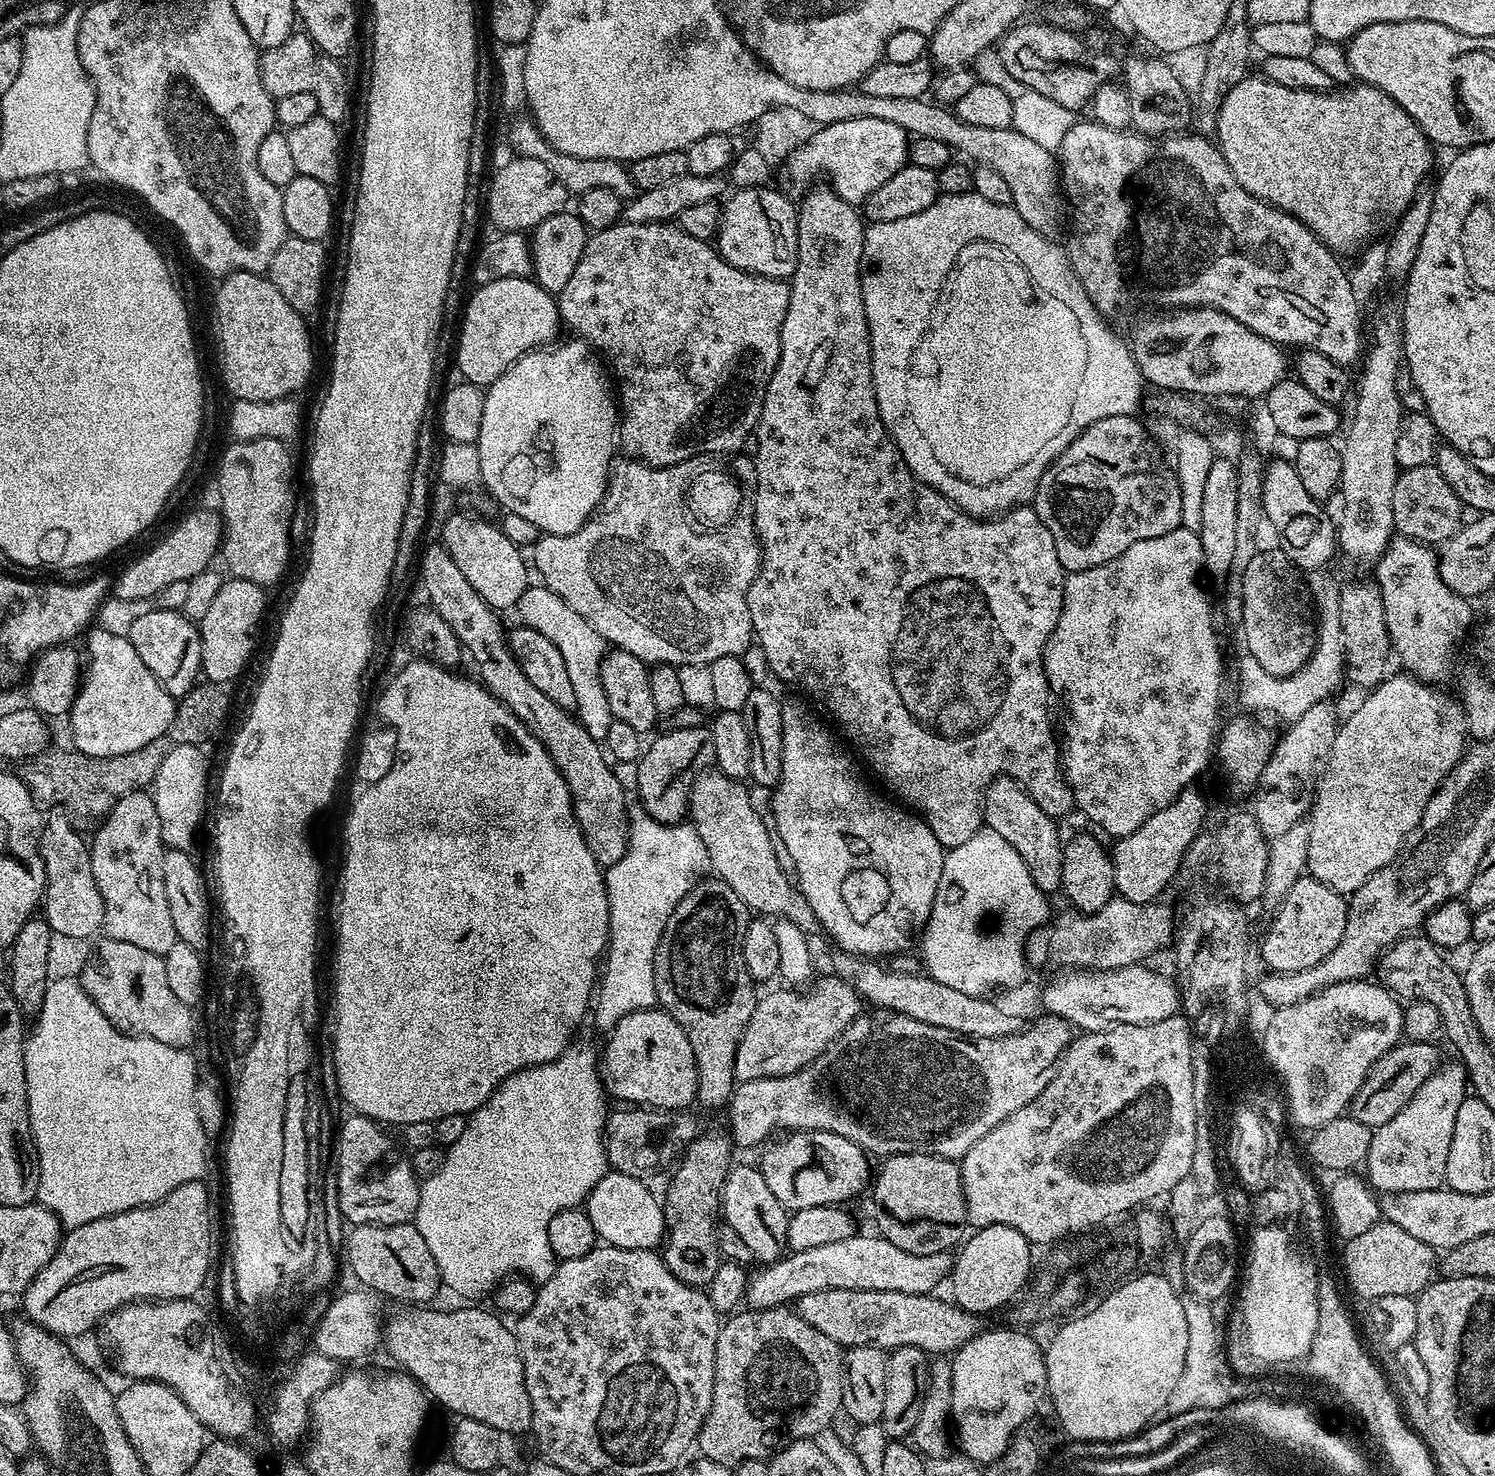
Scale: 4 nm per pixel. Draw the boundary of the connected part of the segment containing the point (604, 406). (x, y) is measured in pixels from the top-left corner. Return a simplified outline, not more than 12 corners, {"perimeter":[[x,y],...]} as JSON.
{"perimeter":[[583,340],[487,385],[483,487],[549,536],[604,501],[618,400]]}

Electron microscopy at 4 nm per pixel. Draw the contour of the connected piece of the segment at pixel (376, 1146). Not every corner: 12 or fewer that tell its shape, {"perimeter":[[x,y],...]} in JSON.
{"perimeter":[[349,1115],[336,1204],[357,1224],[407,1224],[421,1181],[385,1125]]}

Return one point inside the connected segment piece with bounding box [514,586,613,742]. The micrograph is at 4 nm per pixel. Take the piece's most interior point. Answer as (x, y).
(582, 648)

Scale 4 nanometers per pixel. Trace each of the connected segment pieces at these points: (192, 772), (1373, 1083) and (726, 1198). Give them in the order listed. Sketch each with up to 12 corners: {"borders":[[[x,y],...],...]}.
{"borders":[[[172,744],[150,785],[168,848],[191,853],[208,804],[203,747]],[[1401,1042],[1356,1088],[1351,1116],[1373,1130],[1406,1106],[1442,1057]],[[737,1163],[722,1220],[775,1264],[788,1248],[787,1208],[759,1167]]]}

